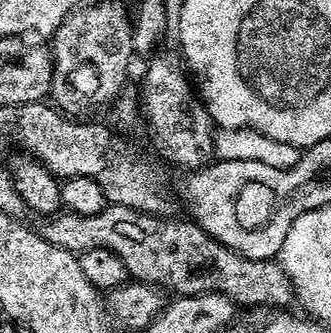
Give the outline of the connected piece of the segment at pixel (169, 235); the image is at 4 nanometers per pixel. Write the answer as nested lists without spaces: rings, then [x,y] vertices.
[[[108,204],[97,214],[73,214],[66,210],[60,210],[54,216],[46,217],[43,225],[38,225],[37,231],[44,236],[53,246],[61,246],[65,250],[76,254],[85,250],[113,250],[121,262],[125,262],[125,270],[132,281],[141,284],[150,284],[160,290],[166,290],[175,296],[200,296],[206,292],[220,292],[222,296],[228,296],[236,306],[248,304],[255,308],[258,304],[272,306],[278,309],[286,309],[287,303],[292,303],[293,289],[291,279],[285,274],[285,270],[279,265],[278,259],[254,260],[245,258],[233,250],[229,250],[217,238],[205,234],[201,226],[184,218],[160,218],[150,216],[144,212],[133,210],[129,206],[117,206]]]

